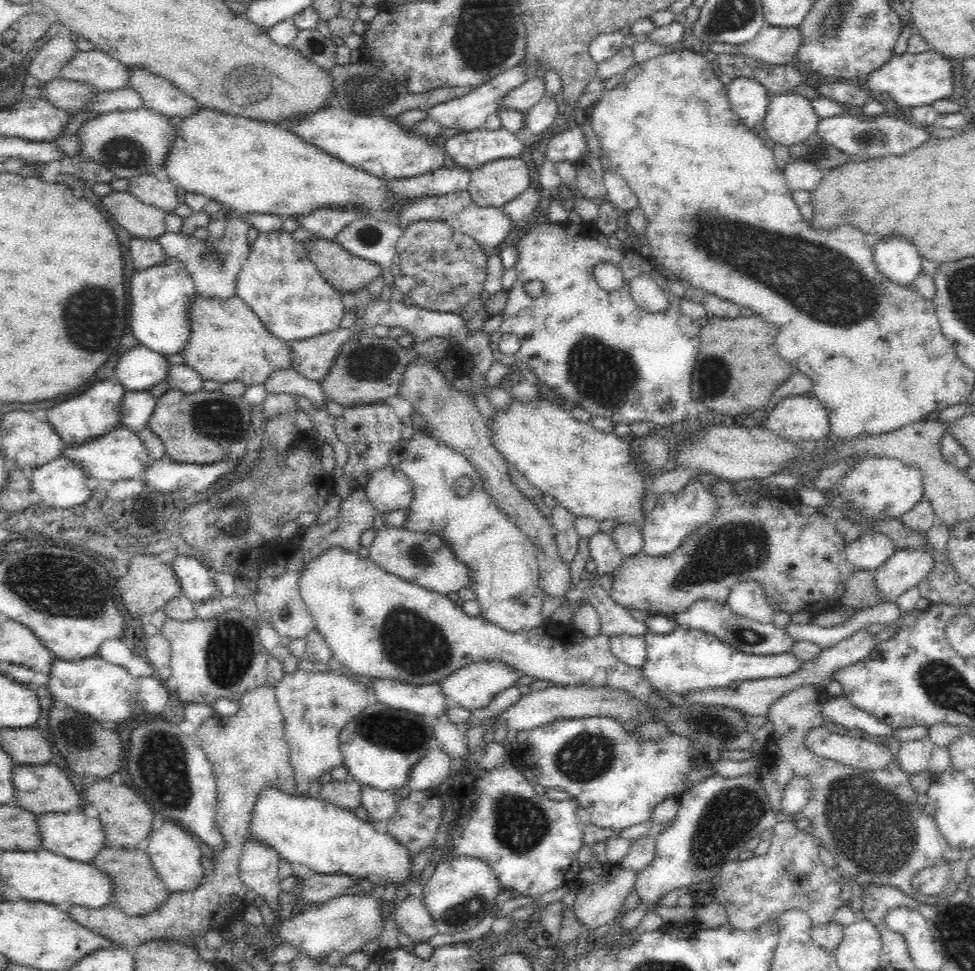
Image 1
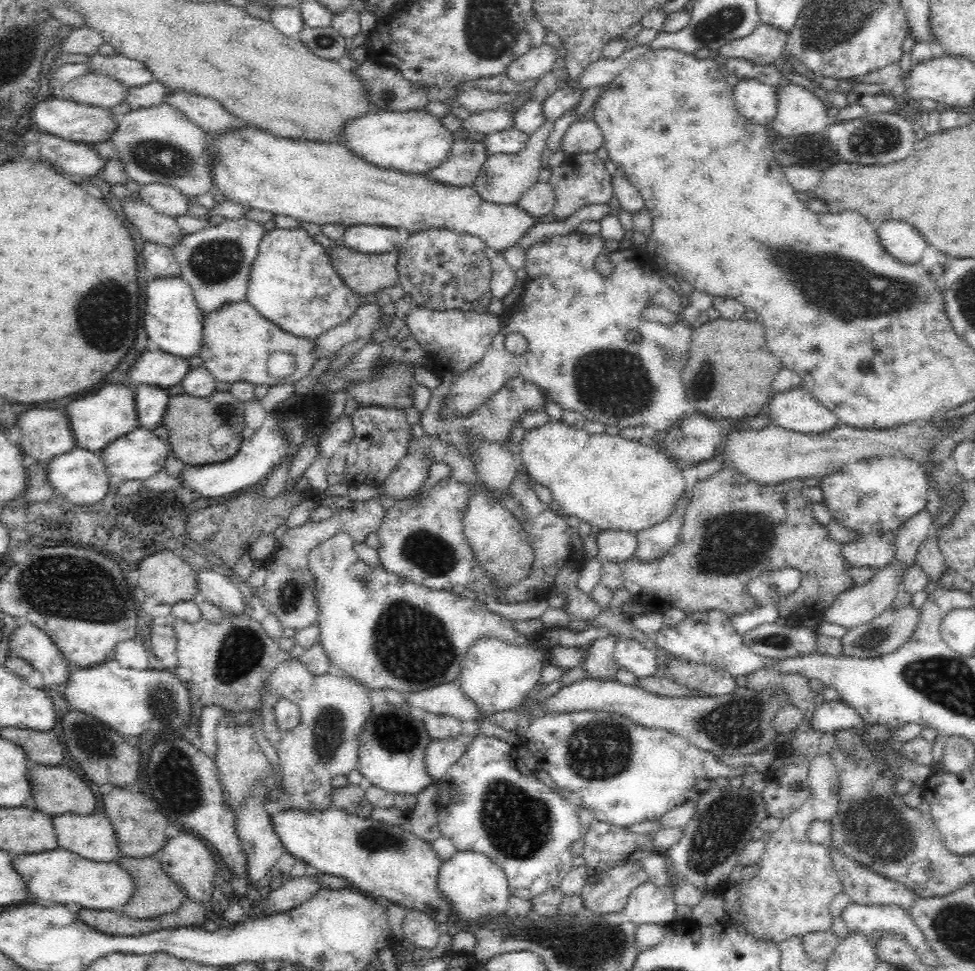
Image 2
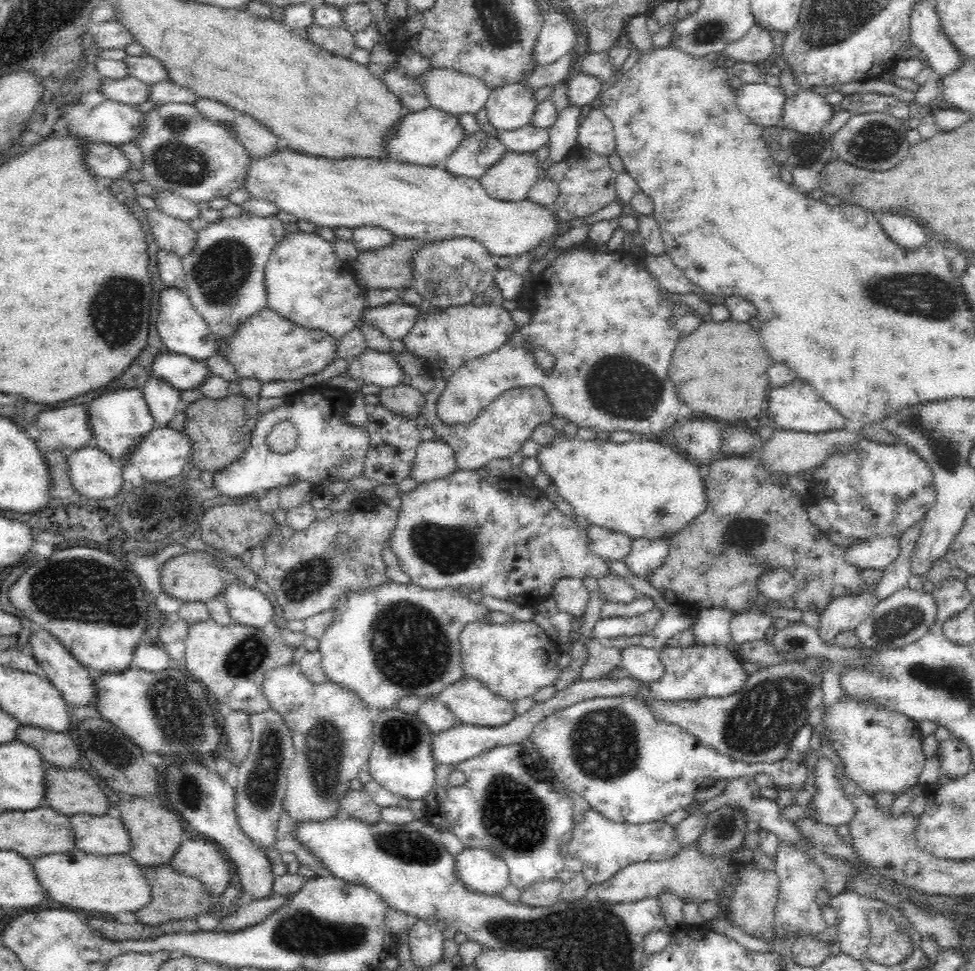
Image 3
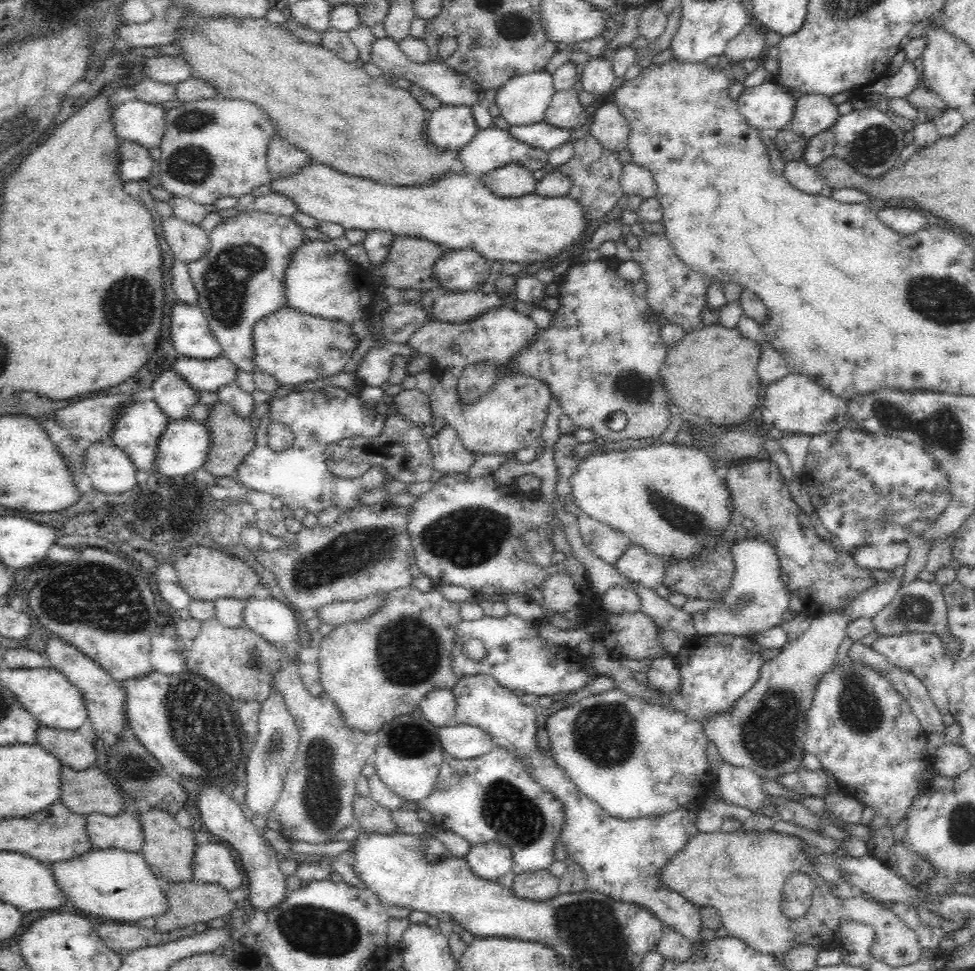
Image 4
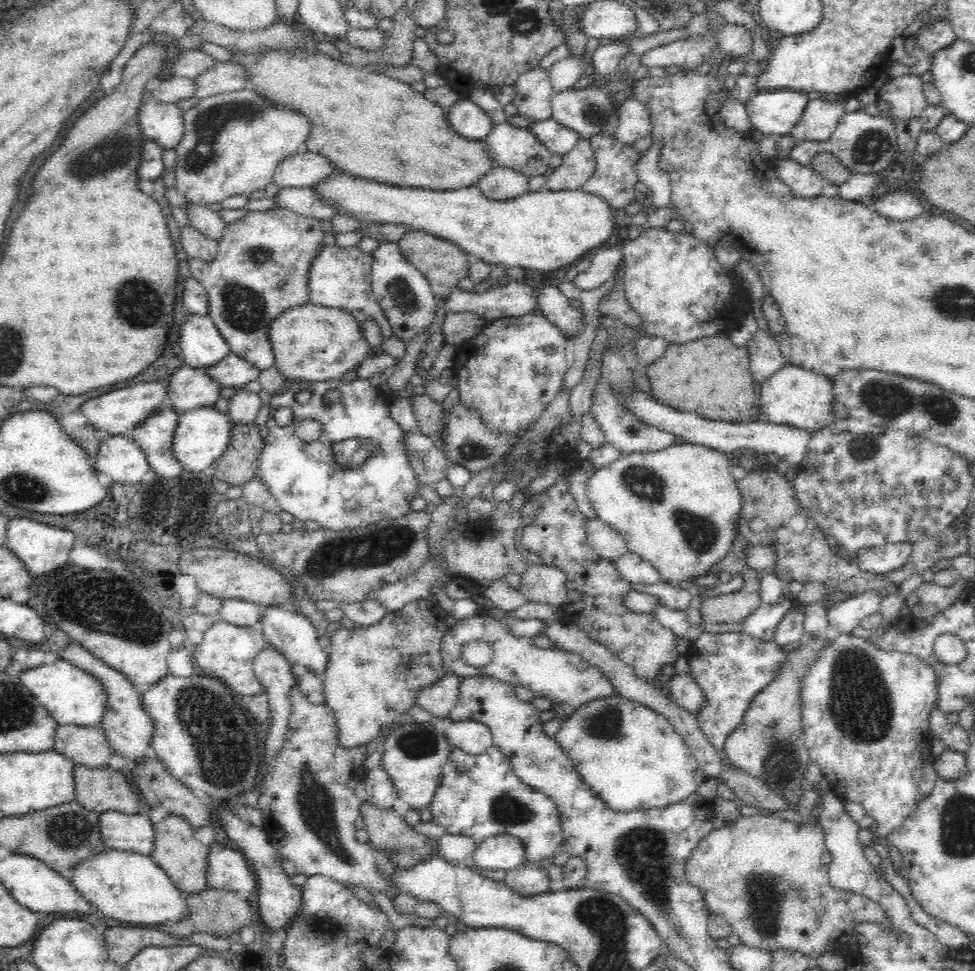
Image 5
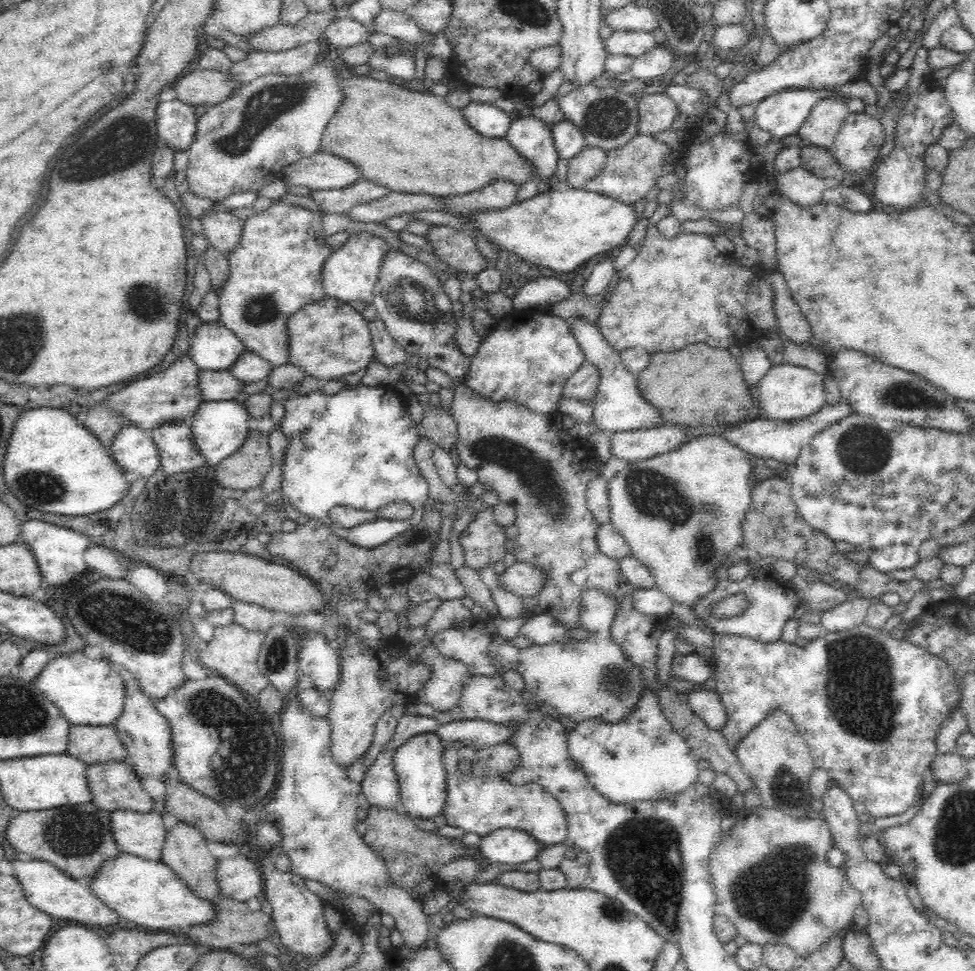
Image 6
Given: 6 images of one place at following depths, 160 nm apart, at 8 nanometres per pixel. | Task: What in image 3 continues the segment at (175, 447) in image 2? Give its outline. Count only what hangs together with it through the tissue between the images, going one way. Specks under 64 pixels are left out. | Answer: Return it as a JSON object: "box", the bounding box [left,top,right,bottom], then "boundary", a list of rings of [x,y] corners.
{"box":[181,393,251,473],"boundary":[[[229,393],[224,398],[203,397],[181,406],[186,415],[182,433],[192,443],[189,460],[196,469],[210,473],[222,470],[248,448],[251,422],[245,412],[245,399],[242,395]]]}

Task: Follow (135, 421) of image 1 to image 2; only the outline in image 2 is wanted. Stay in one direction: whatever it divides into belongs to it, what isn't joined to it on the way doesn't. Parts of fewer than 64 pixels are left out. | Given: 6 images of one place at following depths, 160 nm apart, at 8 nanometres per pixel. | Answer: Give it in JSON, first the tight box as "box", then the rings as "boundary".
{"box":[134,384,169,429],"boundary":[[[141,384],[134,387],[134,408],[136,409],[139,428],[156,429],[161,426],[166,413],[169,395],[166,389]]]}

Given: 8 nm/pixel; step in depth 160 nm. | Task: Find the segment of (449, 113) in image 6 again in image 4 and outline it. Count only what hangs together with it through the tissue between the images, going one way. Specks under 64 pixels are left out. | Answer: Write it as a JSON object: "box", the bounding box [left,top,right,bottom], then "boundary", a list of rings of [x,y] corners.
{"box":[163,1,461,186],"boundary":[[[167,1],[167,6],[163,11],[170,7],[176,7],[180,11],[180,24],[178,24],[178,36],[174,38],[174,42],[170,42],[171,45],[177,45],[180,48],[180,57],[192,67],[192,74],[190,77],[202,80],[207,84],[210,84],[217,92],[216,98],[218,99],[236,99],[246,100],[254,103],[258,108],[262,109],[262,112],[266,113],[274,121],[274,129],[276,134],[282,137],[284,140],[293,144],[296,148],[303,150],[312,157],[313,161],[322,163],[340,172],[351,174],[352,176],[363,176],[364,178],[371,178],[380,184],[390,184],[392,186],[416,186],[416,184],[422,184],[422,182],[428,182],[428,180],[436,180],[438,176],[442,176],[444,172],[461,172],[459,165],[456,165],[458,158],[458,149],[436,149],[434,145],[430,145],[424,137],[424,126],[426,126],[426,120],[430,116],[431,111],[424,109],[414,97],[410,94],[410,91],[406,91],[401,86],[393,83],[389,79],[376,79],[366,73],[362,67],[358,67],[355,62],[346,62],[342,60],[338,55],[331,50],[324,48],[321,44],[306,43],[300,38],[290,32],[286,26],[278,23],[272,23],[268,21],[264,16],[262,18],[229,18],[229,16],[201,16],[199,12],[183,6],[183,4],[177,4],[177,2]]]}

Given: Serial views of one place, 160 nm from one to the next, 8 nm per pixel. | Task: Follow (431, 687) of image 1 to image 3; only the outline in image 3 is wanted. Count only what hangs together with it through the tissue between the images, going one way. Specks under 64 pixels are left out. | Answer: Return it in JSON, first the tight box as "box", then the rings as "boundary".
{"box":[432,677,514,726],"boundary":[[[462,677],[432,696],[444,703],[458,723],[500,726],[514,718],[514,704],[488,691],[476,679]]]}

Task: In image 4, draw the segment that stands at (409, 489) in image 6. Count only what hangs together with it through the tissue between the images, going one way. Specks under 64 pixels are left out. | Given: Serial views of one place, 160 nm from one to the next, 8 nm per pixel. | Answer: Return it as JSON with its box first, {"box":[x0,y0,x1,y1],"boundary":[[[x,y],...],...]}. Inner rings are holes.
{"box":[234,385,391,512],"boundary":[[[362,385],[348,388],[326,386],[322,389],[291,391],[283,398],[269,401],[270,412],[260,417],[260,426],[255,430],[254,448],[240,462],[234,477],[238,483],[252,490],[267,492],[274,496],[276,502],[288,508],[306,508],[307,512],[321,512],[328,506],[340,506],[345,511],[352,510],[361,504],[356,496],[372,488],[380,488],[386,480],[391,480],[384,468],[373,467],[361,476],[345,479],[334,475],[326,465],[325,450],[331,444],[348,442],[355,436],[378,436],[385,428],[385,417],[382,418],[374,408],[364,409],[358,394]],[[272,422],[282,422],[290,426],[295,434],[295,443],[286,450],[276,452],[268,446],[266,432]]]}

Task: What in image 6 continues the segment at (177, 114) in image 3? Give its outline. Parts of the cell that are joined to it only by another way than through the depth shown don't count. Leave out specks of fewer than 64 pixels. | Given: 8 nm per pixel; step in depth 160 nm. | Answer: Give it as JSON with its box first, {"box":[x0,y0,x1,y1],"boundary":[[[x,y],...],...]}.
{"box":[184,59,342,202],"boundary":[[[328,59],[323,65],[314,64],[294,76],[267,74],[250,84],[238,86],[222,102],[207,105],[207,111],[197,118],[196,135],[188,146],[188,164],[184,170],[188,191],[212,202],[224,201],[230,194],[257,191],[278,179],[282,166],[318,152],[326,124],[342,103],[342,79],[336,75],[334,65]]]}

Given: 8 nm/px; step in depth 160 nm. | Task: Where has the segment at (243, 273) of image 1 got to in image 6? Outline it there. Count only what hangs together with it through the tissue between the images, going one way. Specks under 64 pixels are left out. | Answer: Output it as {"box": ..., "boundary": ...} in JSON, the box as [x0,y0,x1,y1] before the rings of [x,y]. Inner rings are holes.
{"box":[322,231,407,366],"boundary":[[[364,231],[350,235],[342,246],[331,250],[329,258],[322,266],[326,298],[336,298],[346,304],[353,301],[361,301],[366,305],[373,304],[373,291],[380,273],[380,262],[387,251],[388,244],[382,237]],[[374,320],[369,325],[375,356],[384,366],[394,366],[407,359],[407,353],[396,343],[385,327],[385,323]]]}

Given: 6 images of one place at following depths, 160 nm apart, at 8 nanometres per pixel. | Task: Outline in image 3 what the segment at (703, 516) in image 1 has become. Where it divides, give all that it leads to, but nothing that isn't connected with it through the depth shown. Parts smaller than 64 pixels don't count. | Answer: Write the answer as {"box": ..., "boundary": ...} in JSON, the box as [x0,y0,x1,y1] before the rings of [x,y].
{"box":[625,536,670,577],"boundary":[[[670,536],[633,538],[625,563],[636,576],[644,577],[650,570],[662,566],[670,554]]]}

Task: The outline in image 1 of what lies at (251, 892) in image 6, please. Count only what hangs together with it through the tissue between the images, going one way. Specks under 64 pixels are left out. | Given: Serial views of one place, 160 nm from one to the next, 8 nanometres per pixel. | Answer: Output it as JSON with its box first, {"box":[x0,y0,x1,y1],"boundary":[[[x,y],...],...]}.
{"box":[143,822,204,892],"boundary":[[[164,822],[158,830],[152,830],[143,846],[150,857],[150,863],[156,871],[156,875],[162,879],[165,888],[170,892],[187,892],[196,889],[204,868],[200,865],[202,854],[198,843],[192,840],[190,834],[186,834],[179,825],[172,822]]]}

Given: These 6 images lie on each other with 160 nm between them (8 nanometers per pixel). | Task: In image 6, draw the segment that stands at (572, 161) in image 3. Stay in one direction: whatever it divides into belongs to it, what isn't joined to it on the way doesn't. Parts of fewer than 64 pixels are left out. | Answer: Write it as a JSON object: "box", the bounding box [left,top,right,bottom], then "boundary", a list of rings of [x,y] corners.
{"box":[583,134,675,204],"boundary":[[[637,134],[626,144],[606,151],[606,162],[597,177],[583,184],[583,189],[615,198],[623,203],[640,204],[641,198],[654,186],[656,178],[672,172],[675,161],[664,166],[664,156],[670,154],[671,148],[664,142],[655,140],[652,135]]]}

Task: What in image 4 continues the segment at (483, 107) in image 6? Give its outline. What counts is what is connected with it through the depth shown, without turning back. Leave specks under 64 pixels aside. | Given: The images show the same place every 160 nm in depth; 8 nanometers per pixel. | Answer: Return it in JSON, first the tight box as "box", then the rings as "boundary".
{"box":[424,106,478,149],"boundary":[[[444,106],[431,111],[424,137],[436,149],[459,149],[468,144],[478,131],[468,106]]]}

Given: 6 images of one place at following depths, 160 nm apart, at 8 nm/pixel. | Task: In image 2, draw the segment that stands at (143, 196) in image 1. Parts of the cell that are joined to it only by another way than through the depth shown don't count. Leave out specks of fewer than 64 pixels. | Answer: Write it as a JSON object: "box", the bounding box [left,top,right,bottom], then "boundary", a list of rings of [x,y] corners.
{"box":[137,182,188,216],"boundary":[[[160,182],[142,184],[137,195],[146,204],[155,208],[156,212],[166,216],[182,216],[188,210],[186,195],[175,186],[170,186],[169,184]]]}

